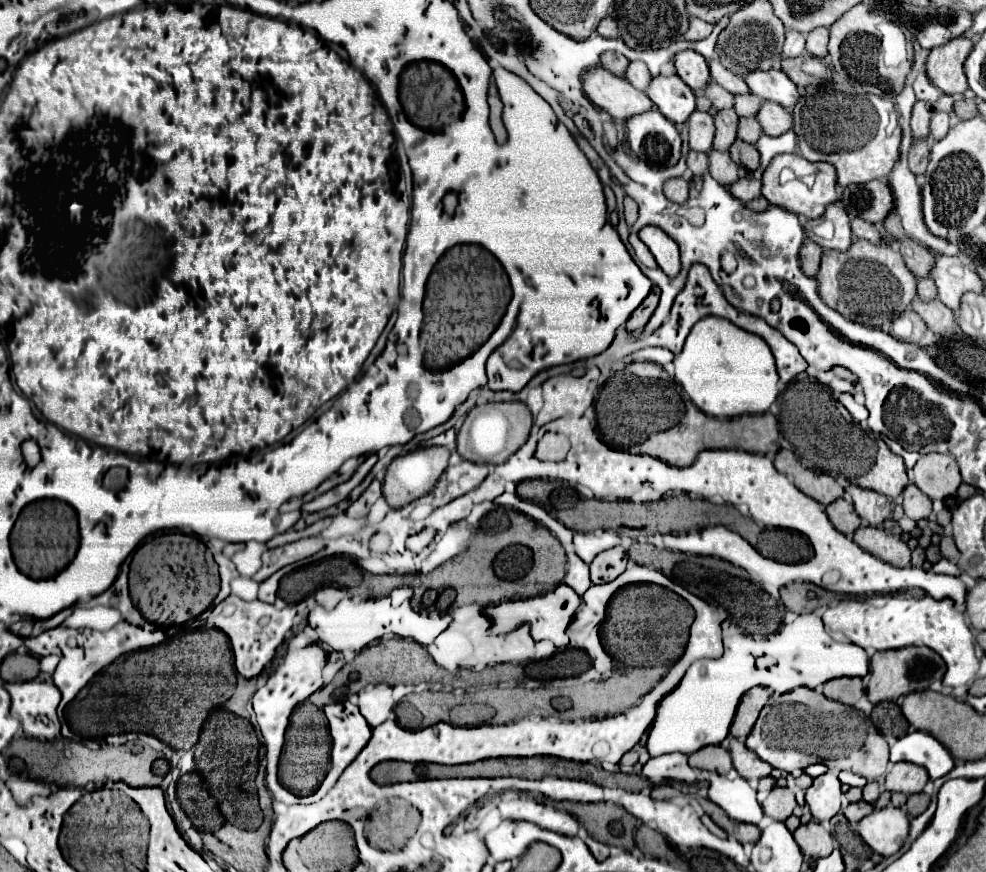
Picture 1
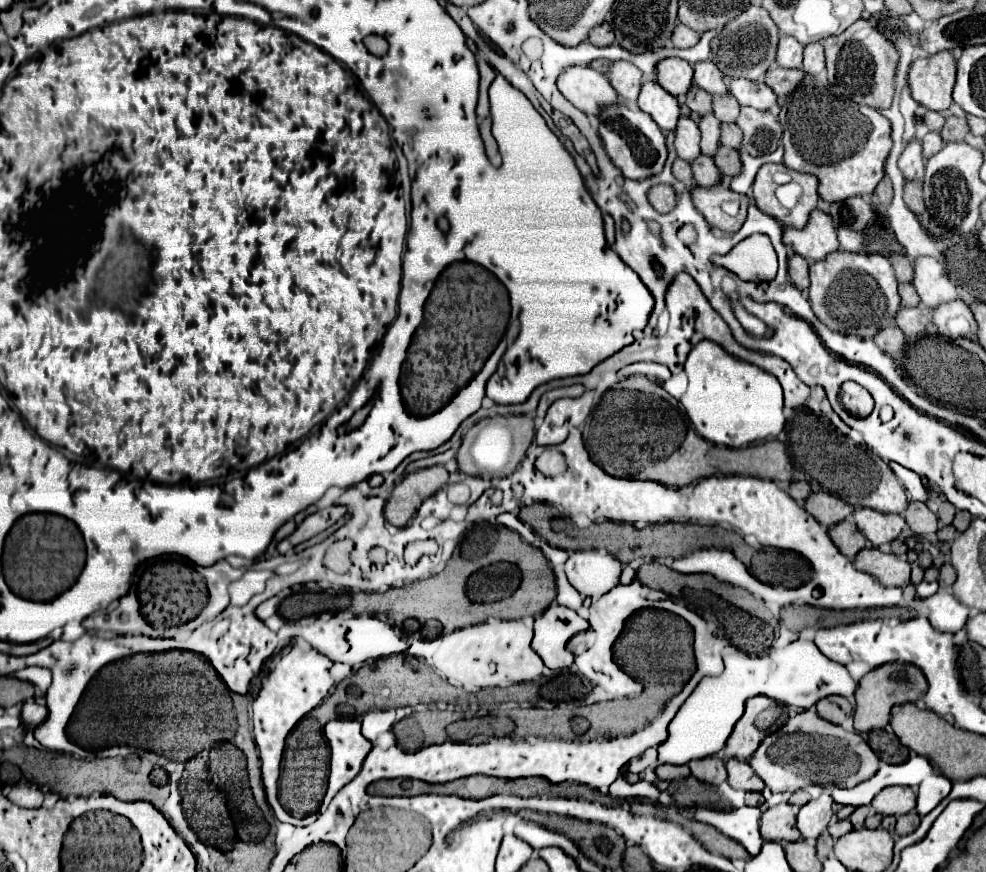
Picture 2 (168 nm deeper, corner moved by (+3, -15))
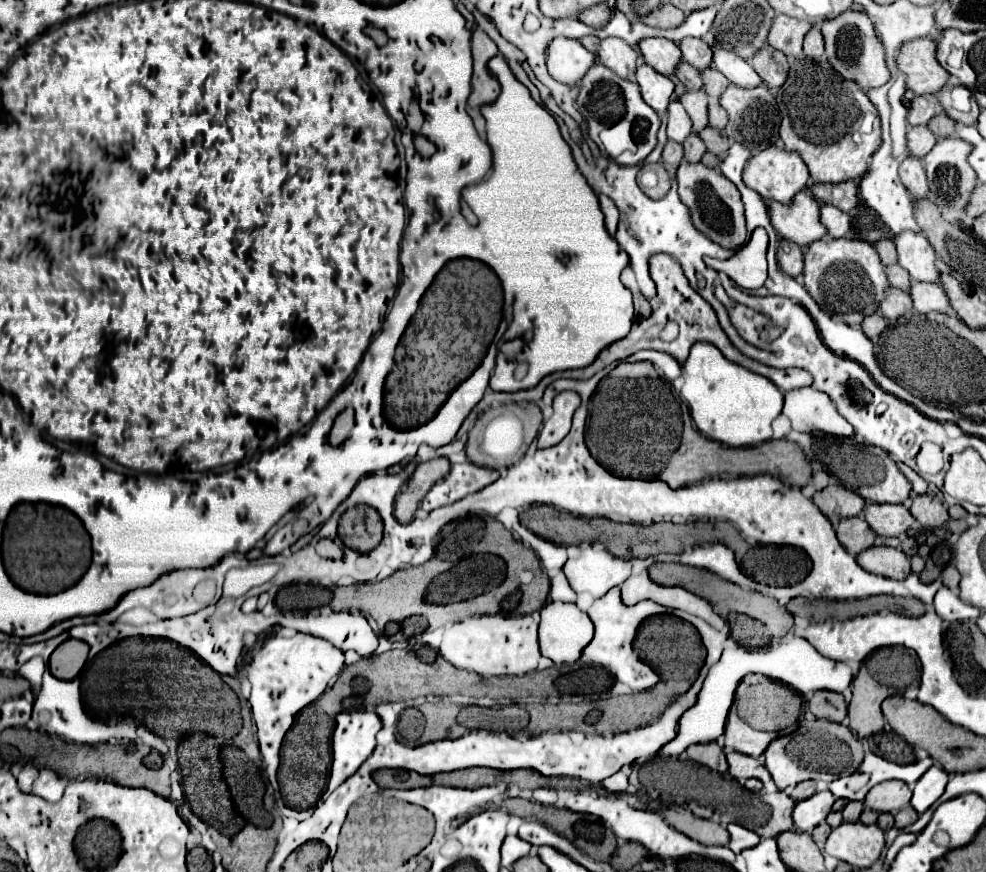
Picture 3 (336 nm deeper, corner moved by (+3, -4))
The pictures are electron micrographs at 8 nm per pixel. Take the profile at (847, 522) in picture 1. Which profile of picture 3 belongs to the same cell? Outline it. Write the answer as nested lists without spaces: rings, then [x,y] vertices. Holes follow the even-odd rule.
[[[863,517],[841,519],[835,531],[837,531],[837,537],[839,537],[841,545],[851,555],[859,555],[863,549],[871,547],[873,541],[875,541],[875,533],[871,531],[871,527],[865,523]]]

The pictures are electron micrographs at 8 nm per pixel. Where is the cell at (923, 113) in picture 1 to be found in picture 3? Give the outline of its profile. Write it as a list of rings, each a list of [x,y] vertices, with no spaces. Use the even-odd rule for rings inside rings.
[[[907,155],[899,165],[899,175],[903,185],[913,197],[927,197],[927,179],[923,161],[915,155]]]

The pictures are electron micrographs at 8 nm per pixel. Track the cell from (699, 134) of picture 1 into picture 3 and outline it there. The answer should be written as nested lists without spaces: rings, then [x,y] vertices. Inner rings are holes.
[[[671,101],[669,109],[669,125],[667,125],[667,137],[671,141],[683,143],[689,135],[691,135],[691,117],[689,113],[683,109],[683,105],[679,101]]]

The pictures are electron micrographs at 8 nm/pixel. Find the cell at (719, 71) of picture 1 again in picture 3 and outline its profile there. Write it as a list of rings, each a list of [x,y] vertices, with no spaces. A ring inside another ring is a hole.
[[[689,37],[687,41],[683,41],[683,43],[679,45],[679,49],[681,49],[681,53],[683,53],[683,59],[685,59],[689,65],[693,65],[695,69],[705,71],[705,69],[711,67],[713,51],[711,51],[711,47],[709,47],[705,41],[701,41],[701,39],[691,39],[691,37]]]

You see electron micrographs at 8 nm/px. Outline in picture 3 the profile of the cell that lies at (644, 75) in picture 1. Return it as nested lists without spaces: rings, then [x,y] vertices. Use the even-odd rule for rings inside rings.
[[[607,37],[599,45],[597,59],[601,65],[611,69],[615,75],[627,81],[635,81],[635,61],[637,61],[637,51],[631,49],[625,41],[619,41],[617,37]]]

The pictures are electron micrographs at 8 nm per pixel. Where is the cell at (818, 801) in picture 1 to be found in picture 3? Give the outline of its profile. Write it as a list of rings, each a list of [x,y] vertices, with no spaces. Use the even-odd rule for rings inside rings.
[[[829,789],[817,791],[809,799],[799,801],[795,805],[795,811],[793,811],[795,827],[799,831],[811,831],[813,827],[817,827],[831,813],[833,803],[835,803],[835,799],[833,799],[833,793]]]

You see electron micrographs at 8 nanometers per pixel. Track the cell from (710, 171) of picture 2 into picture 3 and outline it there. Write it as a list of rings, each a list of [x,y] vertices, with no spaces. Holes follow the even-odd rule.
[[[695,133],[691,137],[687,137],[687,141],[683,143],[683,147],[685,147],[685,159],[689,163],[699,163],[701,157],[705,155],[705,151],[707,151],[705,143]]]

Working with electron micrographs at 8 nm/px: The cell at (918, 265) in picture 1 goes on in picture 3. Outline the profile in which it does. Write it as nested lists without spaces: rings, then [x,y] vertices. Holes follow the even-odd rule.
[[[881,239],[875,243],[875,249],[883,261],[883,265],[893,265],[897,263],[897,249],[895,249],[895,243],[891,239]]]

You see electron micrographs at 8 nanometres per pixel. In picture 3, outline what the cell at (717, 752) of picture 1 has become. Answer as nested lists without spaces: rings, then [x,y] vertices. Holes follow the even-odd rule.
[[[705,743],[705,745],[691,745],[687,749],[687,757],[691,761],[697,761],[701,765],[707,765],[709,769],[715,769],[719,773],[727,771],[725,751],[717,743]]]

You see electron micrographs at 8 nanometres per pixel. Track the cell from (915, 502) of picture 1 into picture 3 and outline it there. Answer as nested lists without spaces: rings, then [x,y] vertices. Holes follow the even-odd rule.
[[[917,495],[911,503],[911,515],[919,521],[925,529],[937,529],[943,527],[949,519],[947,509],[935,495]]]

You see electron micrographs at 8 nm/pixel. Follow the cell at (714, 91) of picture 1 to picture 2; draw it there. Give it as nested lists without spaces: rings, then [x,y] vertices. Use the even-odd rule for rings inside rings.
[[[691,86],[691,90],[687,92],[685,104],[691,108],[691,112],[707,114],[707,112],[711,112],[711,94],[699,86]]]

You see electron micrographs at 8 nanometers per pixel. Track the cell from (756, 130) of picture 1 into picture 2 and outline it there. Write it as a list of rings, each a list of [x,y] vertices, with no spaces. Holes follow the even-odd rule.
[[[727,122],[721,124],[721,138],[719,138],[719,142],[723,146],[739,150],[741,148],[741,138],[743,138],[743,132],[739,132],[737,124],[727,124]]]

